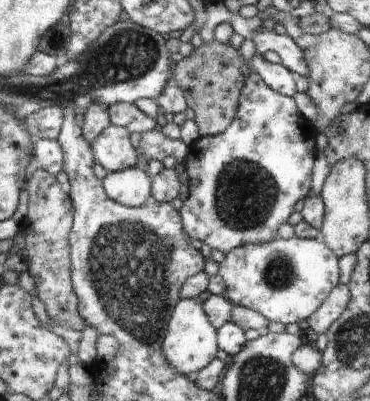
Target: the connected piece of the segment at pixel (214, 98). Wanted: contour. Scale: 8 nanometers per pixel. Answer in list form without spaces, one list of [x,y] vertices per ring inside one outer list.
[[[219,40],[195,48],[191,56],[177,62],[173,80],[183,88],[189,108],[197,114],[195,122],[203,138],[223,134],[225,130],[231,128],[231,124],[239,114],[243,90],[251,74],[253,74],[253,66],[241,56],[241,52],[235,50],[231,44],[223,44]]]

